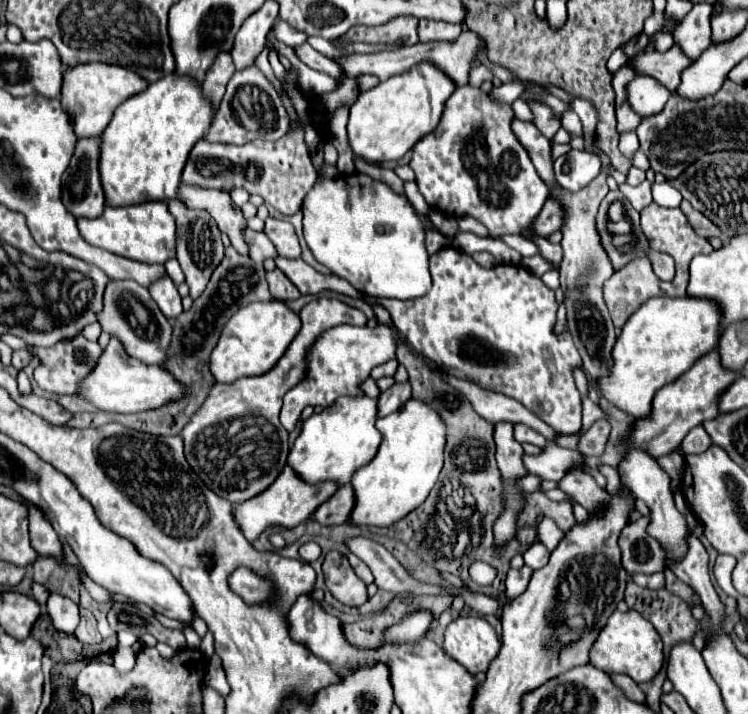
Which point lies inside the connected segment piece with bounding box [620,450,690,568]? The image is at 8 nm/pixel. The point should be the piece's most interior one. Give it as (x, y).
(641, 474)

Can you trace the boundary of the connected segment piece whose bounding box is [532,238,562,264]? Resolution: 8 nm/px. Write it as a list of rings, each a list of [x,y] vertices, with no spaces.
[[[532,238],[532,240],[540,246],[540,254],[542,254],[546,260],[550,260],[550,262],[554,262],[554,264],[562,261],[562,248],[560,244],[548,242],[546,238]]]

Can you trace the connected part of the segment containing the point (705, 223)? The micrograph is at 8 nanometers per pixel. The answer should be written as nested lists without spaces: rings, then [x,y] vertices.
[[[682,200],[682,212],[686,214],[686,218],[690,220],[690,224],[692,224],[692,228],[698,232],[698,236],[702,236],[702,238],[712,238],[712,236],[720,236],[720,232],[718,232],[718,228],[702,214],[702,212],[698,212],[698,210],[694,210],[692,208],[692,204],[688,204],[688,200]]]

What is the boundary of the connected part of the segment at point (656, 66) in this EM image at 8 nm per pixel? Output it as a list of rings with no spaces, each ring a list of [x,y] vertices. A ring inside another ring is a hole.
[[[674,46],[664,54],[646,52],[628,62],[628,66],[636,74],[646,74],[656,78],[670,92],[674,92],[674,88],[680,84],[680,72],[688,64],[690,60],[686,60],[686,56],[682,56],[682,52],[678,52]]]

